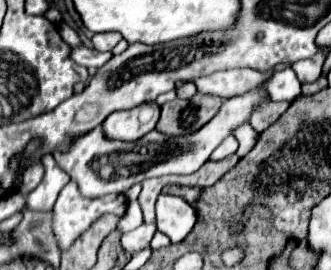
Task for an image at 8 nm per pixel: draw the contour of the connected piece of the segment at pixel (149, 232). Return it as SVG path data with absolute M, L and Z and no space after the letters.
M142 224L142 226L138 226L136 230L126 232L126 234L122 236L122 246L124 246L124 250L126 250L128 254L134 254L136 250L142 250L142 248L150 246L150 240L152 240L154 232L156 232L156 224Z

